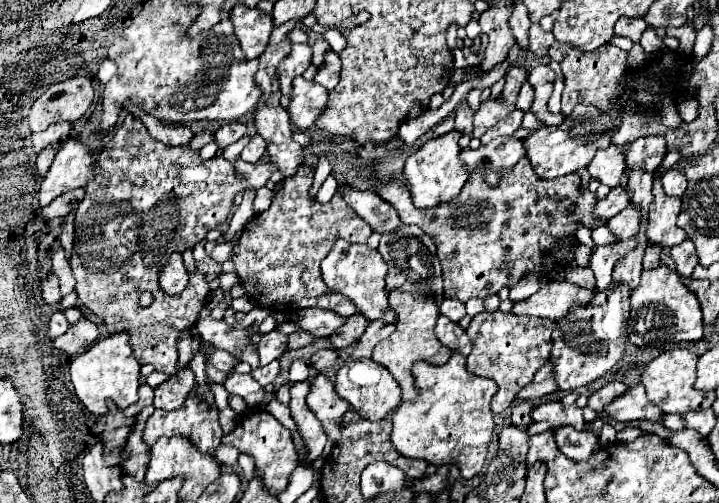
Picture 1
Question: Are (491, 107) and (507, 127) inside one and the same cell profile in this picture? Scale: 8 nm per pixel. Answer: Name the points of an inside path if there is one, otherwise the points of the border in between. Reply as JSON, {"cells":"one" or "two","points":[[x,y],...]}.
{"cells":"two","points":[[480,139],[489,129],[492,129],[492,126],[495,126],[500,120],[503,120],[505,117],[508,117],[516,109]]}

